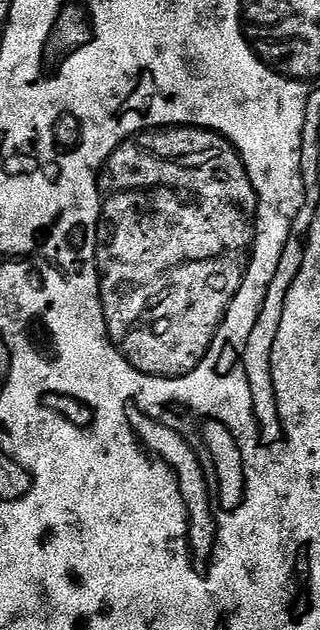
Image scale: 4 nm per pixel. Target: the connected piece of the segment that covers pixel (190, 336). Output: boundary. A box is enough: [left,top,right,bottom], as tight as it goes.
[93,124,261,384]

